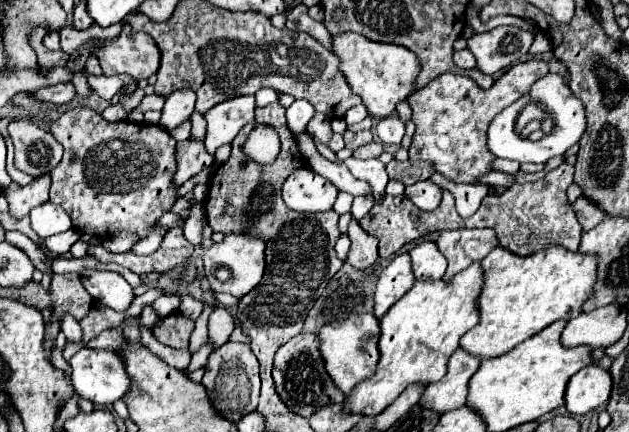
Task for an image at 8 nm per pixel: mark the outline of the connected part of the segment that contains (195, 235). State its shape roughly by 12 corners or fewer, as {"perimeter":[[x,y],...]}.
{"perimeter":[[197,202],[183,224],[185,238],[199,244],[205,224],[203,204]]}

